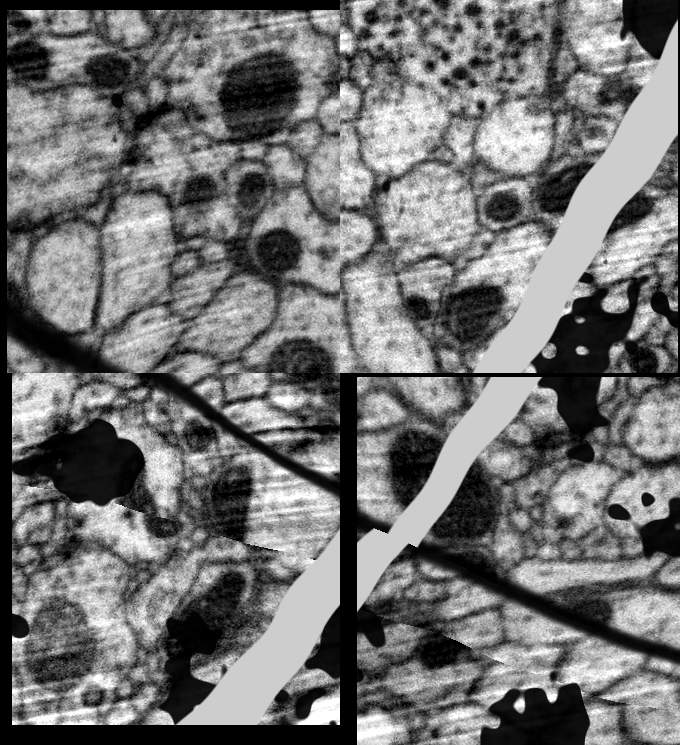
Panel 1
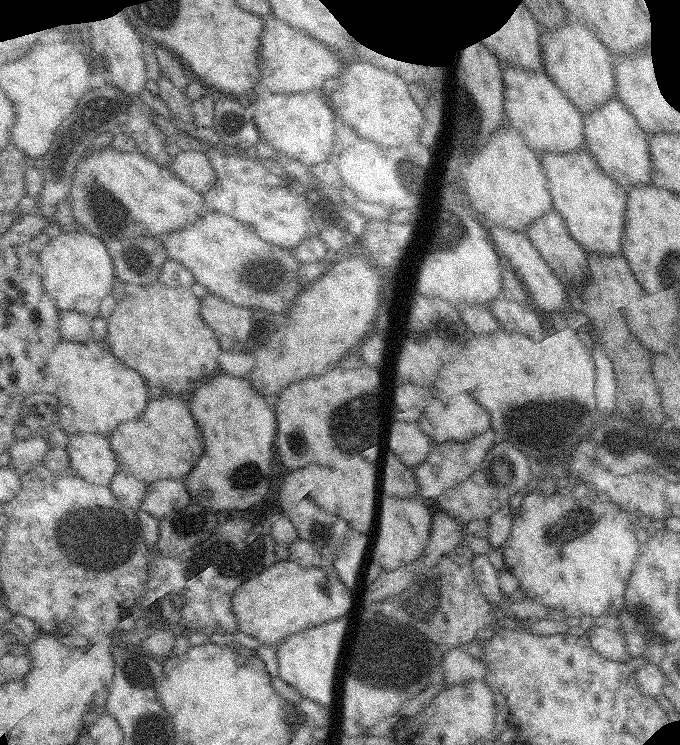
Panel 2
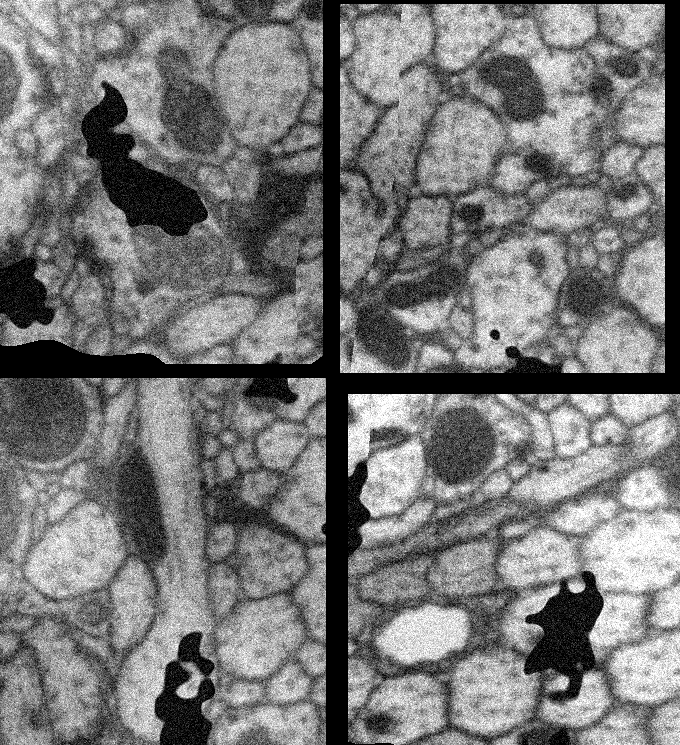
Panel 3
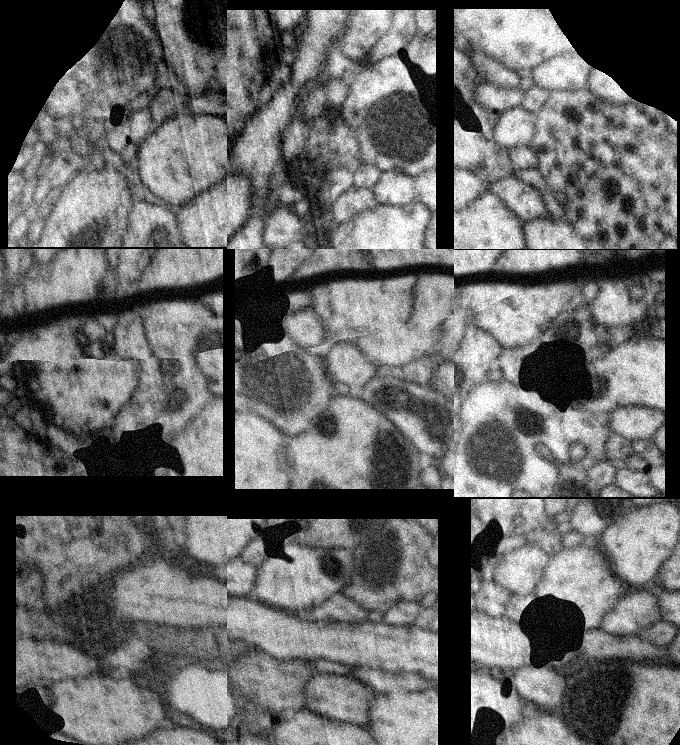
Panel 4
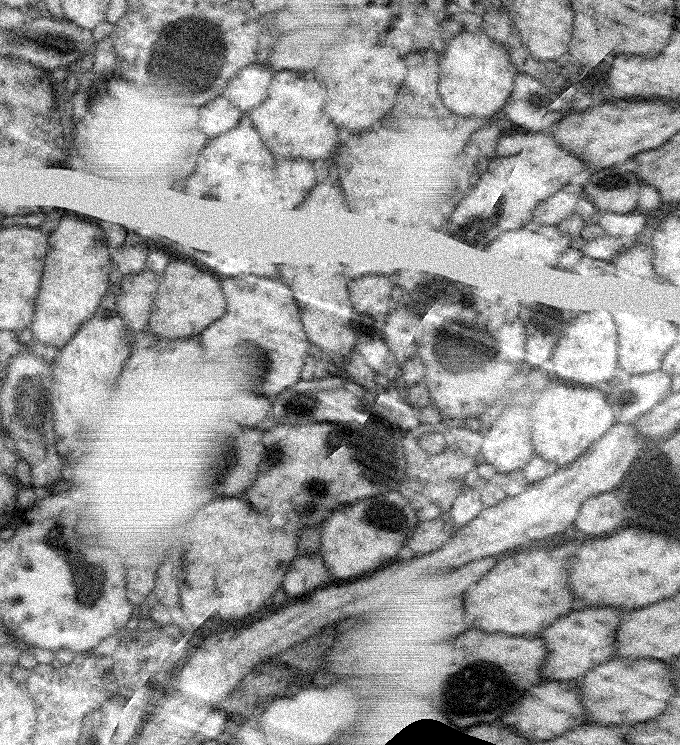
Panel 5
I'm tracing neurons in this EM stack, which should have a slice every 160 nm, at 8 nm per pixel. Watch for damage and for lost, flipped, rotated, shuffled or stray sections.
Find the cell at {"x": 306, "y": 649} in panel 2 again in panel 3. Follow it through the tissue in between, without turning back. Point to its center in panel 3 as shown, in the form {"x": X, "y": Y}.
{"x": 82, "y": 554}

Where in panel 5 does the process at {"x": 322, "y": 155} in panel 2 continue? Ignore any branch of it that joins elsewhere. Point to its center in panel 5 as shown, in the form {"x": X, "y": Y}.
{"x": 587, "y": 353}

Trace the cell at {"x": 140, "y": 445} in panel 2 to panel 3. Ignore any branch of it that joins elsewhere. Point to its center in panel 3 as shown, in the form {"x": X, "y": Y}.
{"x": 391, "y": 60}

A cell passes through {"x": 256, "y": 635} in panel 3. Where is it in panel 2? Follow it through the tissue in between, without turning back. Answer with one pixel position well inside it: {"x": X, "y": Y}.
{"x": 394, "y": 529}

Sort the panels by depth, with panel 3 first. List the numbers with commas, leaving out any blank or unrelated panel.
3, 4, 5, 1, 2

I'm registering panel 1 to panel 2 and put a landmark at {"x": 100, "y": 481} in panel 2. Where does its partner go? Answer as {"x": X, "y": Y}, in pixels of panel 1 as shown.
{"x": 316, "y": 118}

